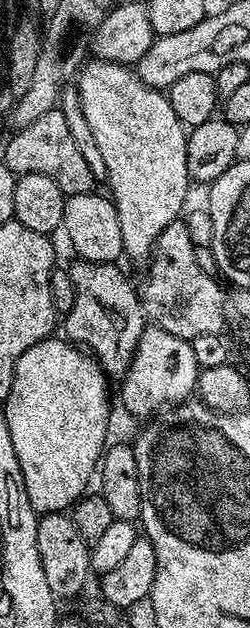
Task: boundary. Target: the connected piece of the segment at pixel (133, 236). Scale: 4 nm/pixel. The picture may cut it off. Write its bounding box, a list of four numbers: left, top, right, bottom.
[76,58,192,260]

